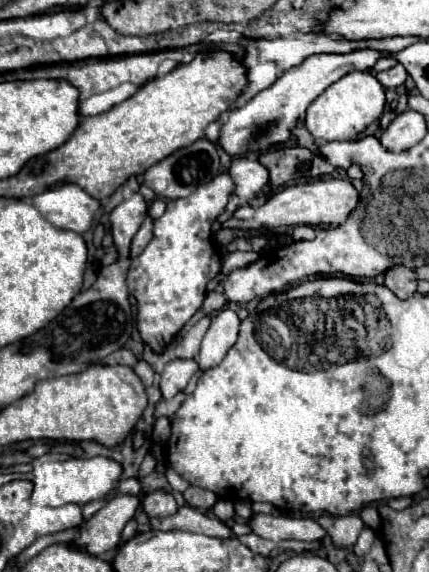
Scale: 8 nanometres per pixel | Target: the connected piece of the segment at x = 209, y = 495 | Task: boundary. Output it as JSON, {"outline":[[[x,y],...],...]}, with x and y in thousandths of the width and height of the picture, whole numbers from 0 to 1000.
{"outline":[[[436,850],[436,853],[427,853],[422,857],[427,860],[427,867],[431,867],[431,874],[436,874],[436,881],[445,885],[445,888],[497,888],[497,881],[506,878],[506,864],[501,860],[492,860],[492,857],[478,857],[478,853],[450,853],[450,850]]]}

